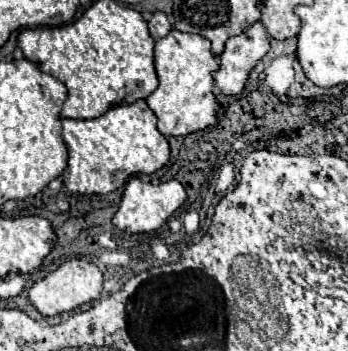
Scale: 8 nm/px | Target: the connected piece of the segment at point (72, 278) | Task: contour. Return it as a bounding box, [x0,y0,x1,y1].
[29,258,103,316]

